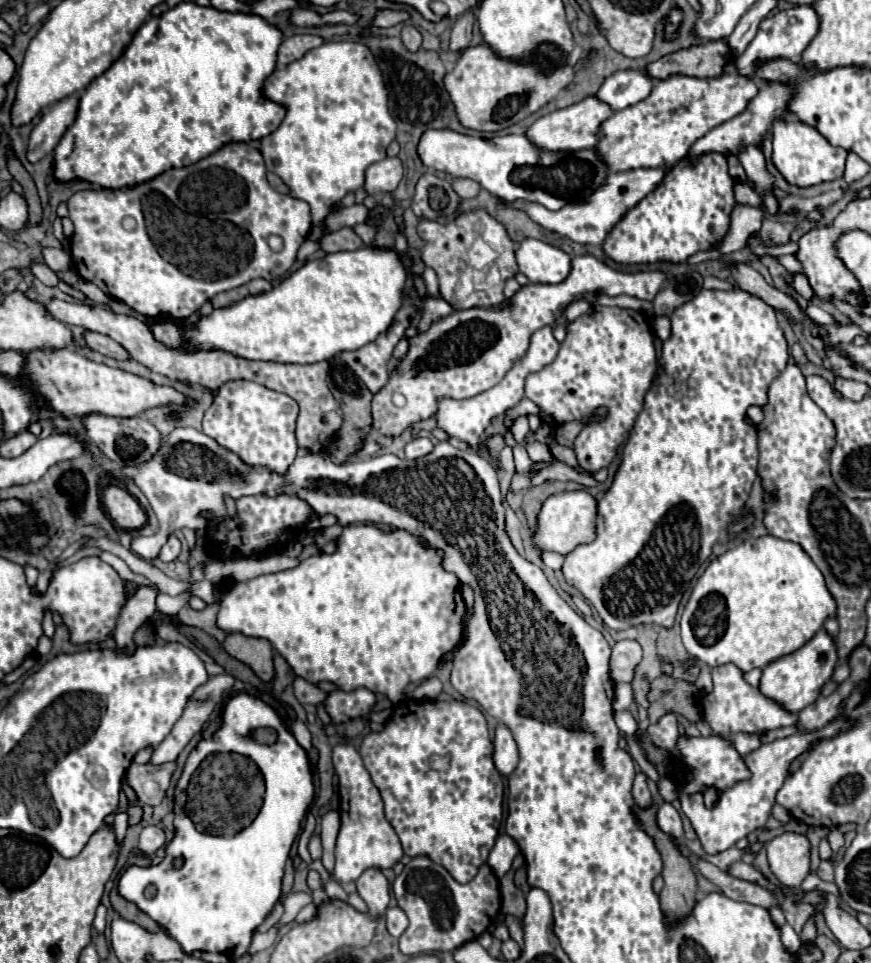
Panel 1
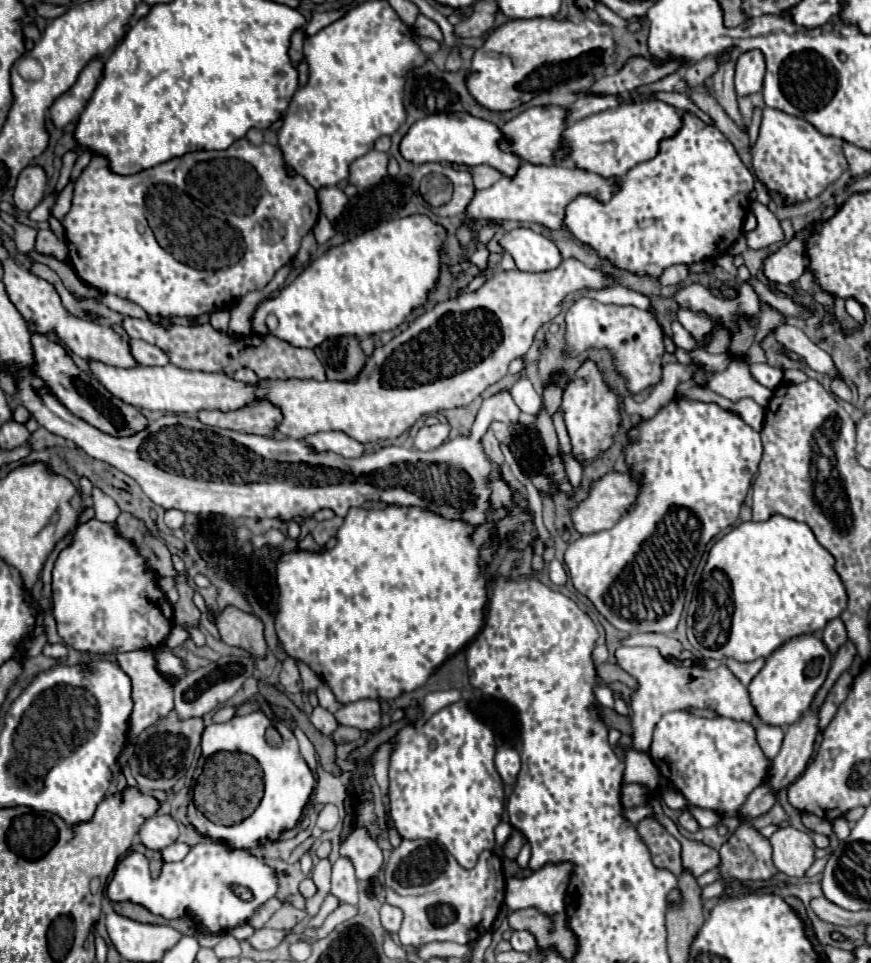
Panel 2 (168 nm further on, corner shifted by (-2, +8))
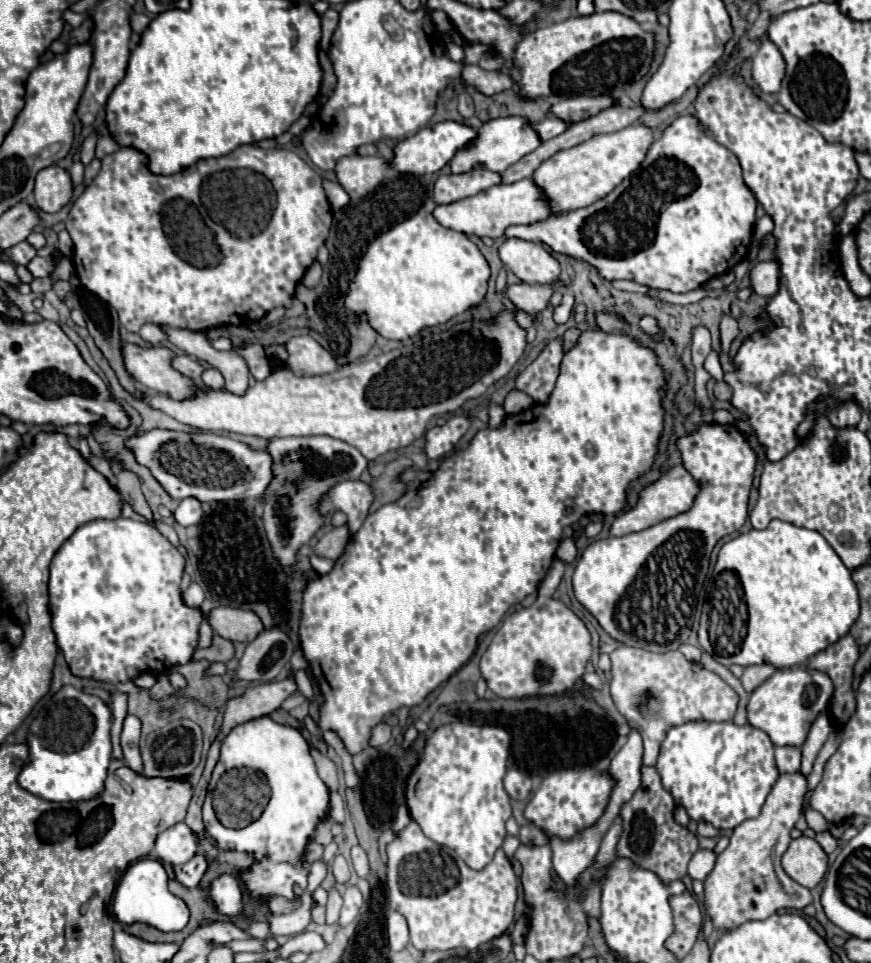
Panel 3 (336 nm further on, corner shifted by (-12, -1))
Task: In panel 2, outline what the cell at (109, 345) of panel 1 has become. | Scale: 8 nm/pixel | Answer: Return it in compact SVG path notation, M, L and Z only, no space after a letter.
M128 340L128 344L134 360L142 366L166 366L170 362L158 346L152 346L144 340Z

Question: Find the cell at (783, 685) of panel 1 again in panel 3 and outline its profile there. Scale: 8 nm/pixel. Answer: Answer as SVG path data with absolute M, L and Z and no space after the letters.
M804 667L778 669L776 673L772 673L772 677L768 677L768 681L764 681L764 685L758 685L750 695L746 707L748 723L768 733L776 747L802 747L810 725L828 707L834 685L830 683L830 679L810 677L810 673L812 671Z

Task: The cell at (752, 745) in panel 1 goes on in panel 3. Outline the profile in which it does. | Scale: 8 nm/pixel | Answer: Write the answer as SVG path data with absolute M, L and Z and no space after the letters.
M778 747L776 765L780 773L798 773L800 771L800 749L796 747Z

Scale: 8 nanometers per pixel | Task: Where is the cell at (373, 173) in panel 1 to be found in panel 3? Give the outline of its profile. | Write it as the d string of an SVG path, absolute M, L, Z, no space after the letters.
M342 157L336 161L336 181L350 195L350 199L362 199L374 191L388 171L384 157Z

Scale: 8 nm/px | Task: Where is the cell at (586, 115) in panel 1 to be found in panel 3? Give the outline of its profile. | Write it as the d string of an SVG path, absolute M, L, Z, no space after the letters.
M524 117L490 119L480 129L476 129L476 141L472 141L472 145L468 145L468 149L460 149L460 153L456 153L456 157L452 157L452 161L448 165L450 165L452 173L468 173L480 165L490 171L502 173L504 169L508 169L508 165L514 165L516 161L520 161L524 155L532 153L538 145L540 145L540 137L532 129L528 119L524 119Z

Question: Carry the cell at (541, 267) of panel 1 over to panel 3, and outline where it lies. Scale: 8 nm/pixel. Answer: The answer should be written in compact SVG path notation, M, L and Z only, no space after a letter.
M504 239L498 247L502 263L524 283L548 285L560 275L560 265L554 255L540 243L522 239Z

